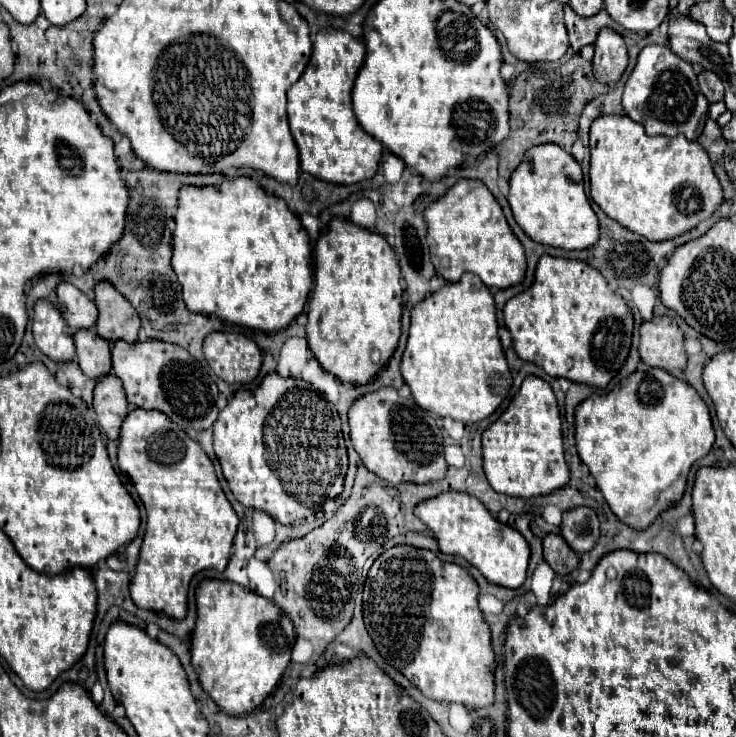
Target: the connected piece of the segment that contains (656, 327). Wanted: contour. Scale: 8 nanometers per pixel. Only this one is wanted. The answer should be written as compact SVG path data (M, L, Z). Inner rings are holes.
M655 316L639 328L639 356L645 364L679 372L687 364L683 332L671 316Z

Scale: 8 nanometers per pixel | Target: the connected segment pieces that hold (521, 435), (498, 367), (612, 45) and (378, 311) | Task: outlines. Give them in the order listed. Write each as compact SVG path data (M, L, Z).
M527 376L509 408L483 432L483 468L499 494L531 498L549 494L569 480L563 452L561 418L551 386L539 376Z
M463 274L459 282L447 282L443 288L417 302L411 310L409 340L401 360L401 374L405 384L411 388L413 400L441 418L449 416L463 424L473 424L493 414L511 386L511 372L505 362L497 328L499 324L493 294L479 278L471 274Z
M601 28L595 40L593 72L601 84L613 84L627 68L627 48L619 32Z
M333 218L329 228L315 242L315 286L309 294L307 340L309 348L325 372L335 374L341 382L367 384L387 364L401 336L401 272L393 248L385 238L349 220Z

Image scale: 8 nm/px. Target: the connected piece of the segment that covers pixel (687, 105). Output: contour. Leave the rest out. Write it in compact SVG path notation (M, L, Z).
M649 44L639 56L623 92L623 108L629 118L641 122L649 136L677 136L683 134L687 140L695 140L703 130L709 102L699 90L697 74L691 64L671 54L667 46Z

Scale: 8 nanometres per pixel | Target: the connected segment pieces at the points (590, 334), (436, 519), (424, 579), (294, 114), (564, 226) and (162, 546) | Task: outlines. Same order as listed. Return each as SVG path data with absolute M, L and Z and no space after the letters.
M541 256L531 288L505 304L503 320L521 360L543 366L553 378L567 378L597 388L605 388L623 366L633 334L629 306L609 290L597 268L553 256Z
M443 492L439 496L427 498L415 506L415 516L421 518L439 542L443 554L463 556L471 566L475 566L489 582L519 588L525 582L525 572L529 564L529 544L519 530L509 524L501 524L475 496L463 492Z
M397 546L389 560L377 558L363 588L363 618L379 654L427 698L459 702L467 708L493 704L493 648L489 626L477 606L477 582L457 564L439 560L433 552L413 546Z
M323 28L317 32L313 40L313 52L311 52L305 72L287 90L289 128L291 128L291 134L299 150L301 170L321 180L327 180L327 182L355 184L365 178L373 178L379 158L381 158L381 142L359 126L359 122L355 120L353 108L351 108L351 88L355 82L355 72L359 72L359 64L363 64L363 56L365 56L365 48L361 40L353 38L351 34L339 28Z
M537 144L525 152L509 178L507 200L515 222L535 242L563 250L585 250L599 240L599 222L585 196L581 166L559 144Z
M143 408L131 410L121 424L117 454L119 470L133 480L135 490L147 510L147 530L135 566L135 576L131 580L131 598L139 608L165 612L171 618L183 620L187 614L187 588L193 574L205 568L223 572L231 556L231 540L235 538L239 520L217 480L211 458L197 440L189 438L189 434L185 434L163 412Z

